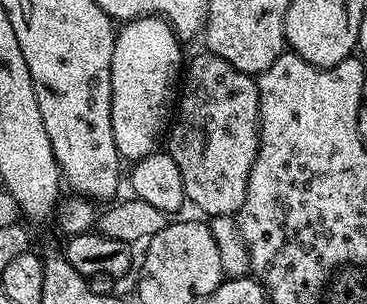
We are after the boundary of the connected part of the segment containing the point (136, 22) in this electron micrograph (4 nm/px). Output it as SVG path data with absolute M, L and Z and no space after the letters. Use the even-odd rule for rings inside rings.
M155 16L150 18L133 18L132 21L123 23L116 31L116 43L114 44L114 60L112 61L112 75L110 76L110 84L112 85L112 103L110 104L110 124L114 128L114 144L118 148L121 159L127 160L134 164L139 158L145 158L151 154L157 153L159 144L165 137L166 131L170 126L170 119L174 114L174 99L178 94L178 83L182 78L182 62L180 66L180 46L181 39L177 38L172 26L169 22Z

